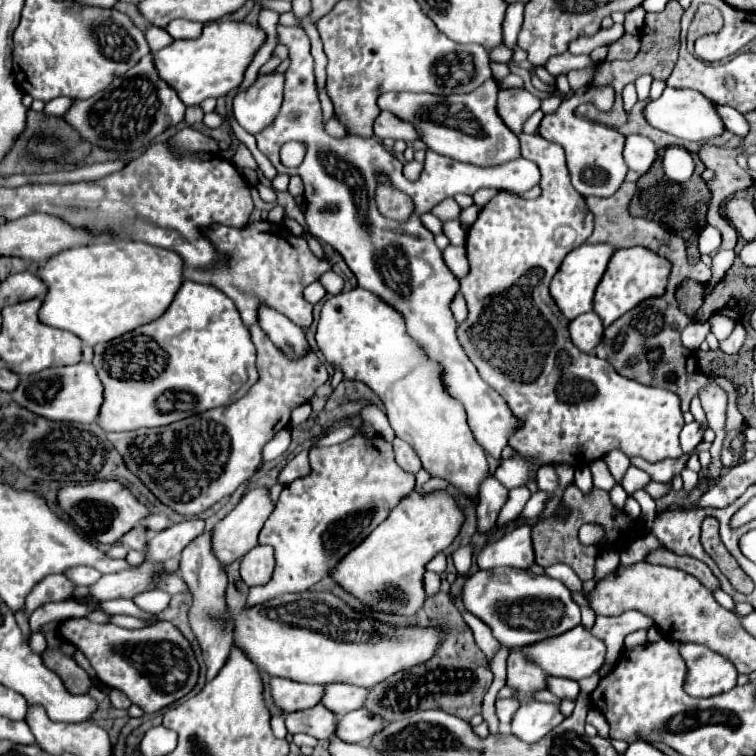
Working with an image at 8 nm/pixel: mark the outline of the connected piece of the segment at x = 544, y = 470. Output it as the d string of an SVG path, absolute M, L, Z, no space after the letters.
M552 465L542 466L536 474L535 482L539 490L549 493L554 492L558 486L558 478L554 467Z

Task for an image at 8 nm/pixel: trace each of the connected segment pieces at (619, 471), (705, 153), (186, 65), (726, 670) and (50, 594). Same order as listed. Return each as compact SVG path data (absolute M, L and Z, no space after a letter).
M612 451L610 455L604 457L604 461L606 461L606 465L608 465L612 477L614 477L616 483L620 485L620 483L622 483L622 477L624 477L624 473L626 473L626 469L630 467L630 459L628 459L622 451Z
M706 143L698 149L698 157L706 165L706 169L710 169L714 173L714 177L710 181L706 181L706 185L710 189L710 201L706 203L708 205L706 221L722 233L720 249L734 249L738 231L726 217L724 219L720 215L720 207L734 193L748 189L752 185L752 179L748 177L748 173L744 169L740 169L736 165L736 153L730 149L722 149L722 147Z
M212 21L194 41L174 41L154 53L158 73L174 87L184 105L198 105L206 97L222 97L236 89L258 49L266 43L266 31L246 21Z
M680 643L680 655L686 661L686 693L694 697L710 697L730 691L736 685L738 671L720 653L700 643Z
M48 575L42 581L38 581L32 591L26 597L26 611L32 613L36 607L40 607L42 603L50 603L50 601L64 601L70 597L74 585L62 577L62 575Z

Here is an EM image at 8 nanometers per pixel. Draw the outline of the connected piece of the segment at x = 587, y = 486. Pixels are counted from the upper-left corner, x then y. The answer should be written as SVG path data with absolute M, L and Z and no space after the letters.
M582 467L582 469L576 471L576 475L574 475L574 485L578 485L578 489L580 489L582 493L586 493L586 495L594 489L594 485L592 485L592 475L590 475L590 467Z

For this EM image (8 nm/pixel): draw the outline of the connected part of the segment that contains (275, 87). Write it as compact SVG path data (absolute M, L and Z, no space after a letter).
M258 75L256 83L234 97L234 117L248 133L258 135L274 123L282 107L284 75Z

